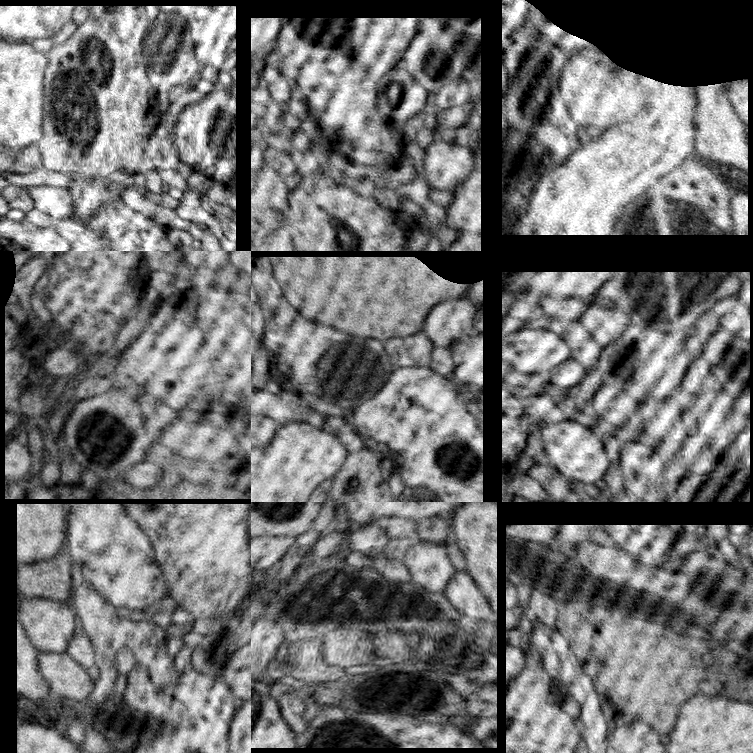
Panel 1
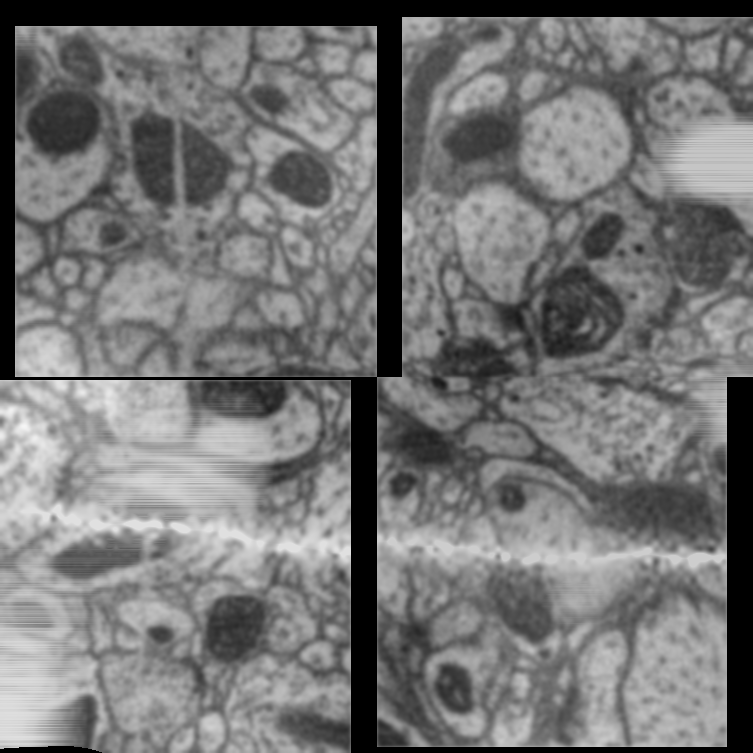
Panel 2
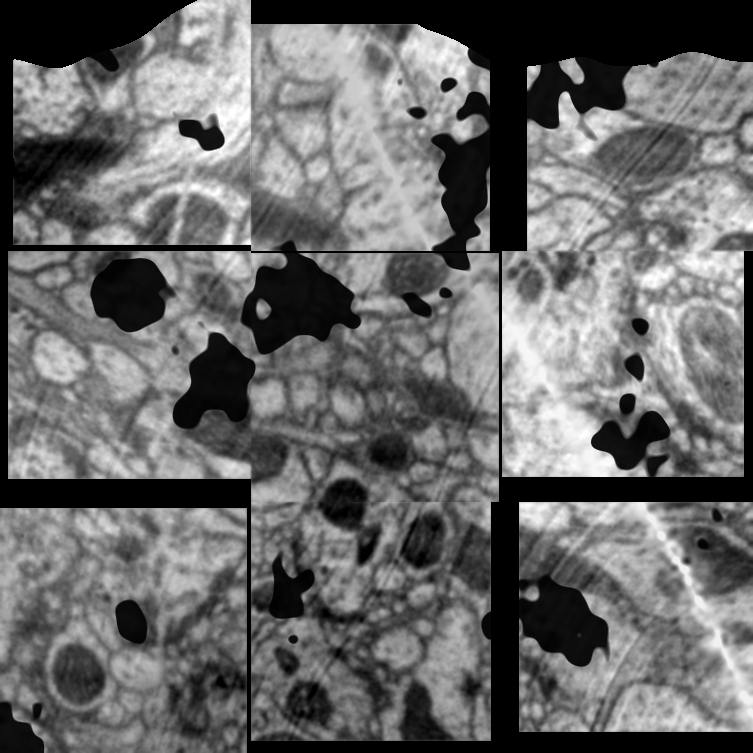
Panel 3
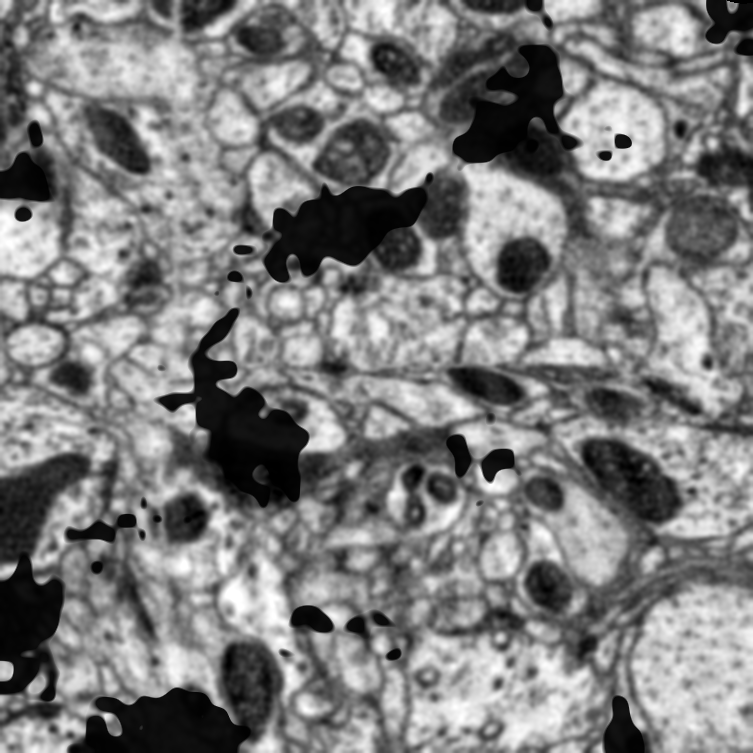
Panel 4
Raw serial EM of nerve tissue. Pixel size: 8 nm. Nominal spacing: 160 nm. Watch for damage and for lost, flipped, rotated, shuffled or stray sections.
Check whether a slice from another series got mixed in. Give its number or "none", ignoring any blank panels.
none

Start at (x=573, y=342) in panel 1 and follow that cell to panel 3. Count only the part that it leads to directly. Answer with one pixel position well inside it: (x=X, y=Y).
(x=55, y=236)

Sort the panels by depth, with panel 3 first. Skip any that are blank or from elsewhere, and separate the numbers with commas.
3, 1, 2, 4

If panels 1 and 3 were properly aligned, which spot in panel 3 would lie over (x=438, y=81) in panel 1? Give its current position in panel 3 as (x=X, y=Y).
(x=421, y=568)

